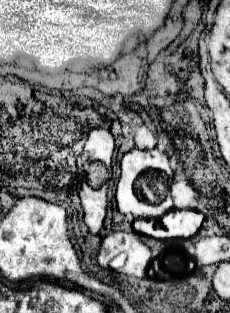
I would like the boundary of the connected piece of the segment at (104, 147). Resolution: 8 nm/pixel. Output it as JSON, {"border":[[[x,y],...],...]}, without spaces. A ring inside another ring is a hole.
{"border":[[[95,128],[89,132],[85,148],[81,158],[85,162],[103,162],[107,168],[111,166],[111,158],[113,158],[113,150],[115,150],[115,140],[113,134],[109,130],[103,128]]]}

